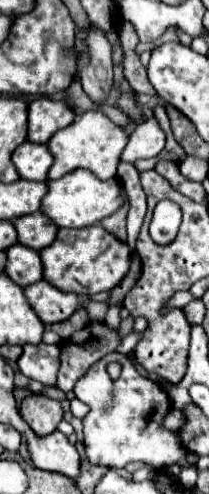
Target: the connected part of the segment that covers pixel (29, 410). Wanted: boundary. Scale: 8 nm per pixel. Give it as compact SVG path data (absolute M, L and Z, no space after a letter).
M29 395L21 401L21 417L37 435L49 435L63 419L61 403L45 395Z

